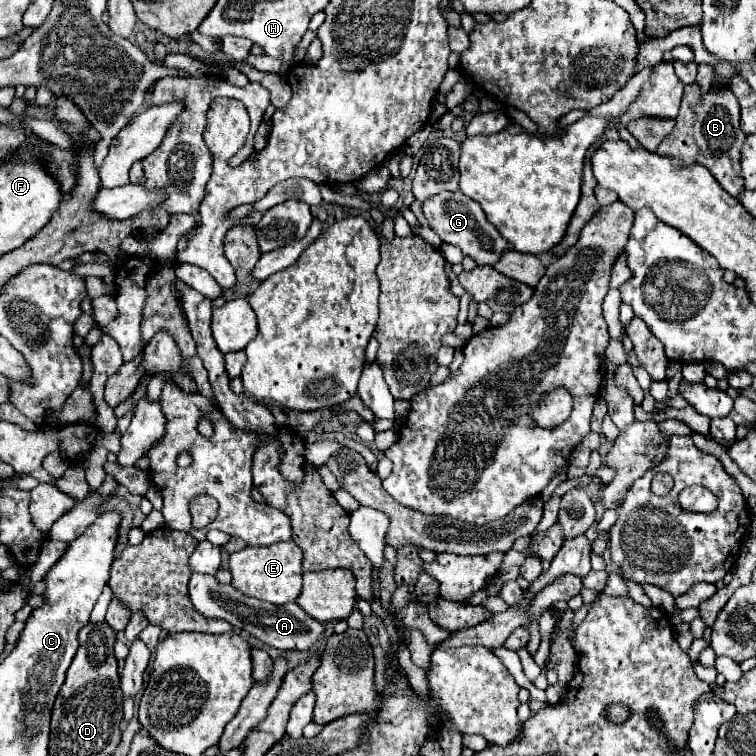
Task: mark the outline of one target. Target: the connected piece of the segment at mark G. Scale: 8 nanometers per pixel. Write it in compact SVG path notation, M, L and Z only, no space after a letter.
M461 190L457 192L441 192L423 204L423 214L429 226L441 236L445 244L453 244L461 248L461 252L477 262L477 266L493 266L503 252L511 250L513 246L497 232L497 228L487 220L485 212L477 202L467 198Z

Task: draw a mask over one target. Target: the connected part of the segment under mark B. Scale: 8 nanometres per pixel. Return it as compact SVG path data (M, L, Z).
M685 86L683 102L679 114L675 118L673 132L659 144L657 152L661 156L669 156L673 166L689 166L703 164L709 172L713 172L715 180L727 190L731 196L739 196L743 192L743 176L741 176L741 146L745 142L745 134L739 126L739 104L731 90L725 92L707 92L701 98L699 86Z

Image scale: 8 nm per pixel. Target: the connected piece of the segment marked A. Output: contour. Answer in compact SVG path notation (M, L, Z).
M193 572L191 580L189 580L189 596L191 596L191 602L197 608L197 612L201 612L203 616L227 620L231 626L245 630L251 636L255 636L257 640L261 640L263 644L269 644L279 650L305 652L305 650L315 648L319 638L323 636L321 622L317 622L309 614L305 614L295 602L287 602L287 604L277 606L277 604L269 604L269 602L257 600L257 598L243 596L231 584L219 584L213 574Z

